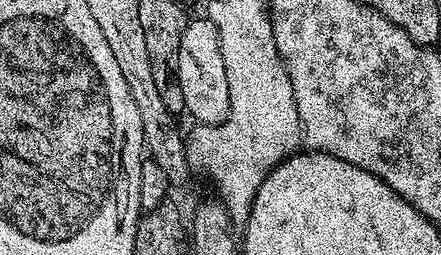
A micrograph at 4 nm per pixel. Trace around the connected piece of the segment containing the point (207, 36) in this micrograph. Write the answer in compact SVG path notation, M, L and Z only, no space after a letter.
M208 17L202 19L191 18L184 29L184 37L180 37L180 89L184 89L184 105L186 106L185 114L191 115L194 121L198 123L222 123L228 117L228 73L224 73L224 53L220 51L220 33L218 27L212 25L212 21Z

